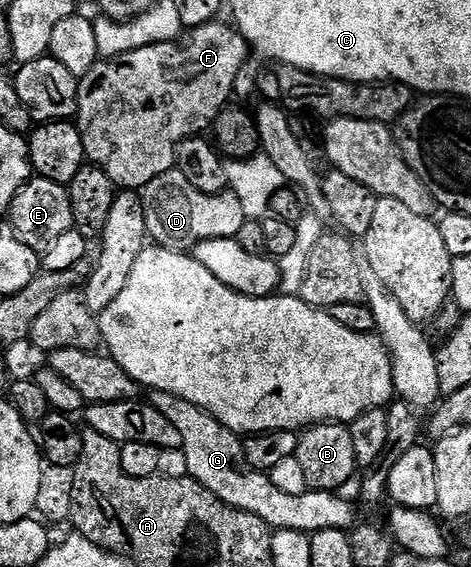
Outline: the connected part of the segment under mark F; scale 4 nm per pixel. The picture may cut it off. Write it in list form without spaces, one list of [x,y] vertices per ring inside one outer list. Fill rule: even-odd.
[[[223,21],[196,26],[182,40],[104,58],[79,79],[77,125],[87,153],[86,161],[102,168],[120,191],[142,191],[144,186],[157,180],[157,176],[165,176],[165,172],[176,169],[181,143],[210,131],[223,107],[228,105],[233,94],[233,80],[244,69],[246,62],[243,61],[249,55],[249,47],[238,29],[230,21]]]

